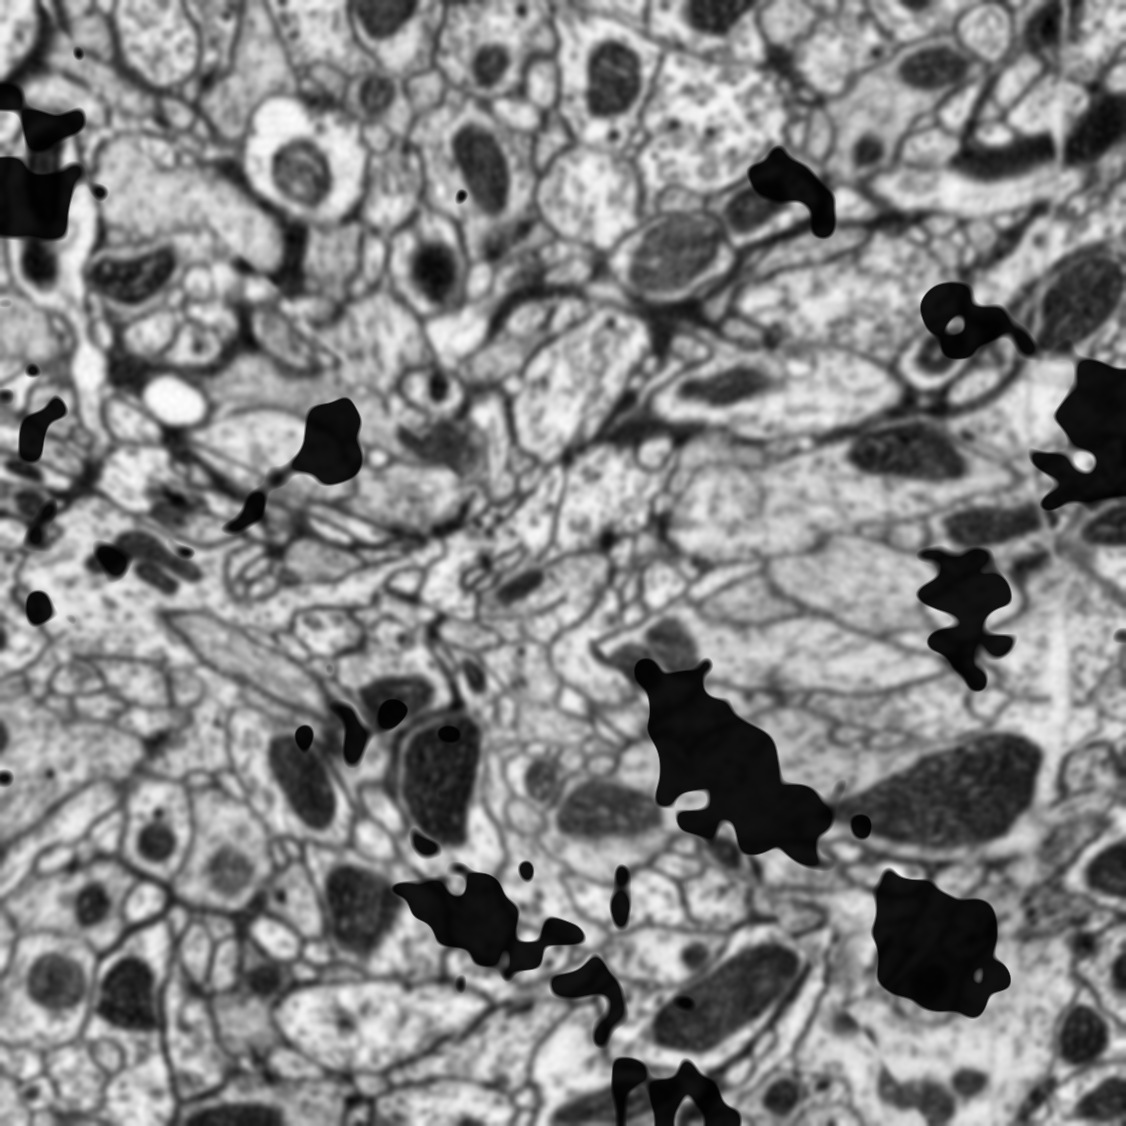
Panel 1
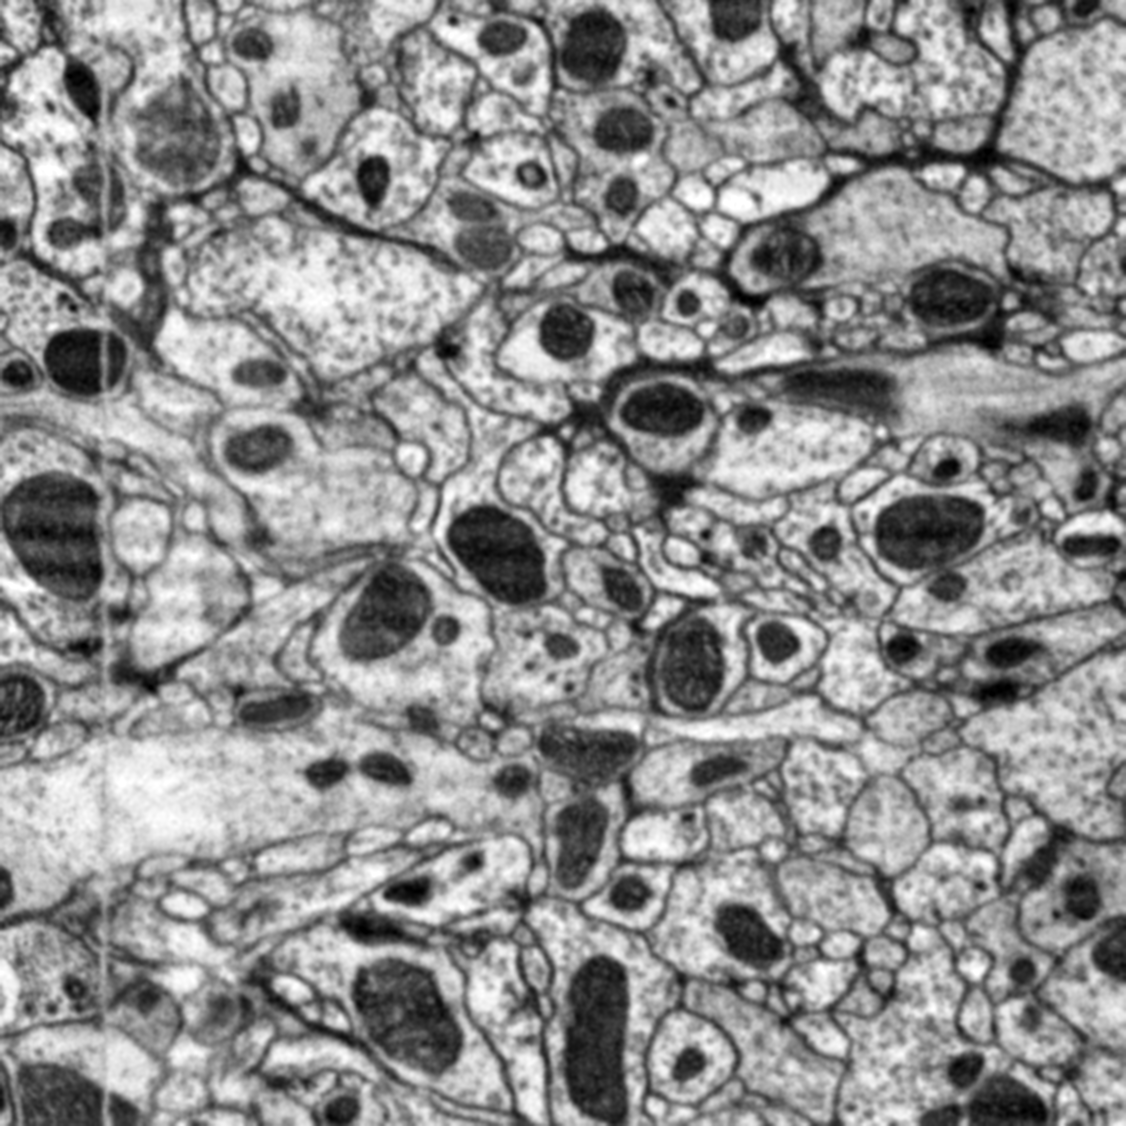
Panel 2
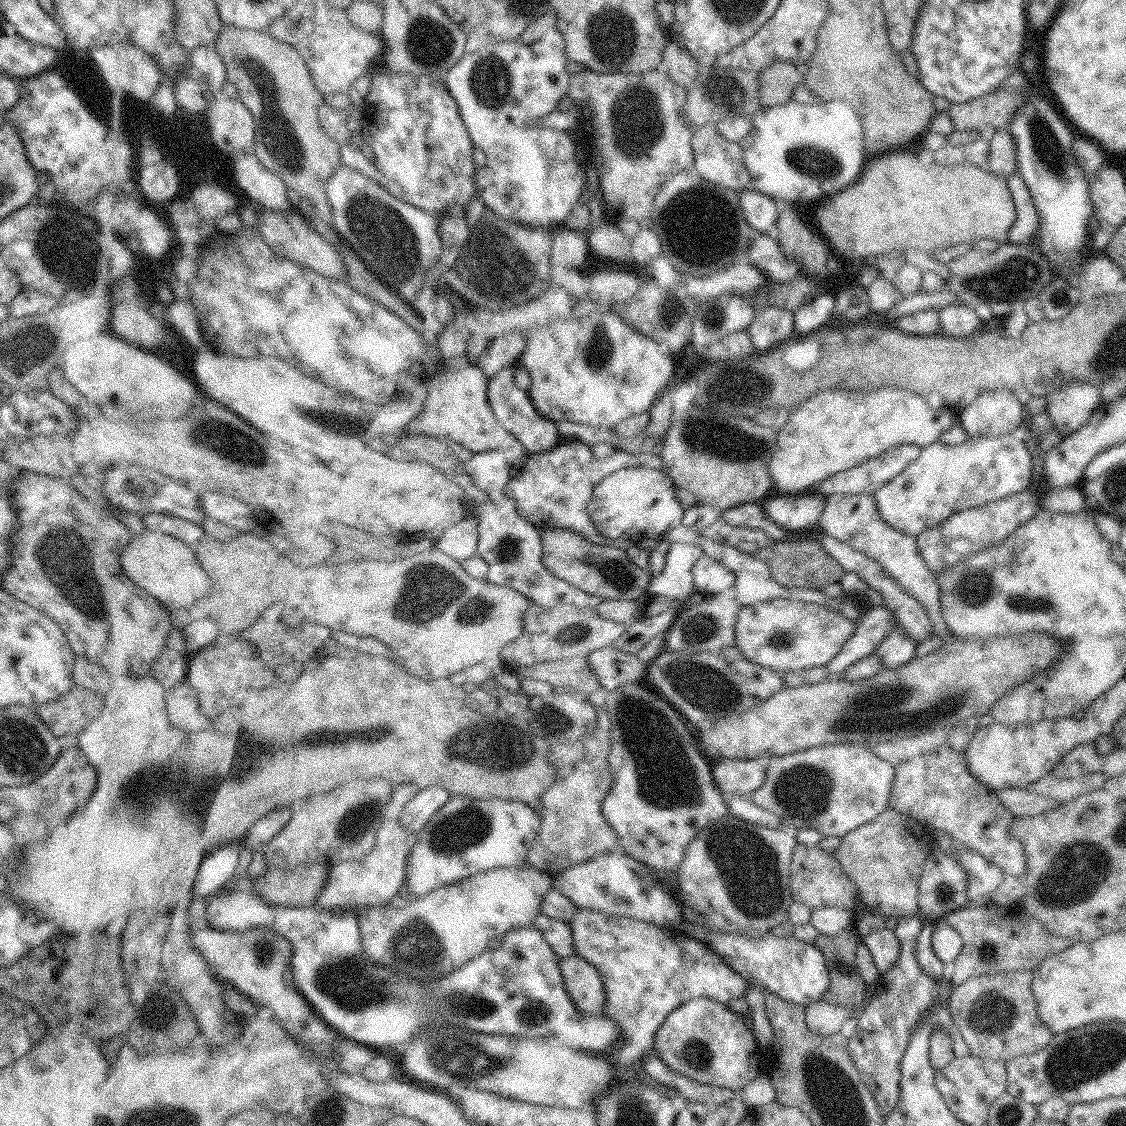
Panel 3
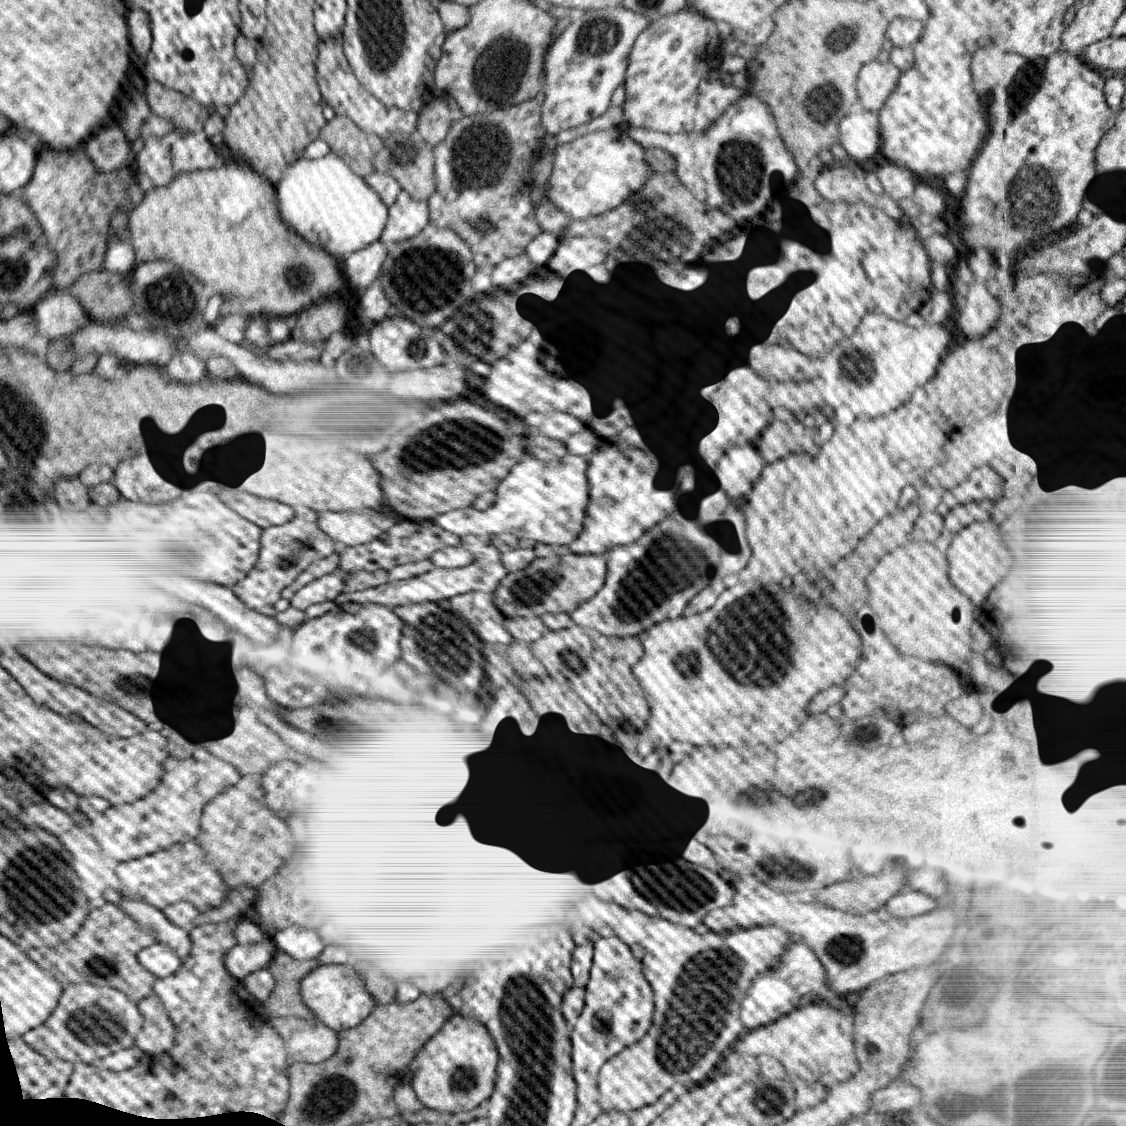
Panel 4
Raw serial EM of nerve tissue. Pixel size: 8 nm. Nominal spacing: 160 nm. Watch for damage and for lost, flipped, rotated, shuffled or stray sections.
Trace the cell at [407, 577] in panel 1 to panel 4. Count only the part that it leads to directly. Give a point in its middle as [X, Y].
[441, 583]

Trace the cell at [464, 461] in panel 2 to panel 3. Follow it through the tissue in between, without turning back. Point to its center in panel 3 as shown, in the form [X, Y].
[460, 411]

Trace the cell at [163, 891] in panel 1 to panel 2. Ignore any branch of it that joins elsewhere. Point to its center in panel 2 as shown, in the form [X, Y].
[973, 965]

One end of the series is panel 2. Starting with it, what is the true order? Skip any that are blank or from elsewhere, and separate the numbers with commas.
2, 4, 3, 1

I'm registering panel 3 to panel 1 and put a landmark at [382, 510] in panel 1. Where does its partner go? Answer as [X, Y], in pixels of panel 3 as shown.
[760, 484]

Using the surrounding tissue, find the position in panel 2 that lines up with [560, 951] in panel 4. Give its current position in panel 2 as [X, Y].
[569, 955]

